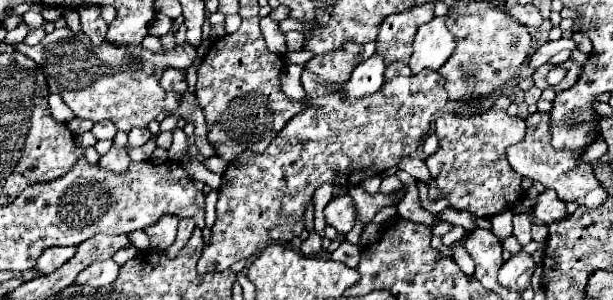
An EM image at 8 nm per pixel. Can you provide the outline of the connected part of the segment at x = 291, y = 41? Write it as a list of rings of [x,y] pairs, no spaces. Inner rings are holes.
[[[288,31],[286,35],[286,47],[288,47],[288,51],[300,51],[302,47],[302,43],[304,43],[304,37],[300,35],[300,33],[296,33],[296,31]]]

